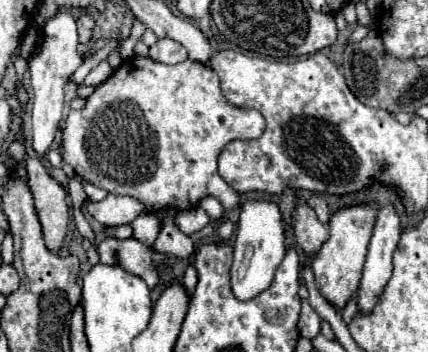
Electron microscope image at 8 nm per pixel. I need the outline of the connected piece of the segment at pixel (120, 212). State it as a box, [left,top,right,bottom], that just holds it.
[88,194,148,226]

